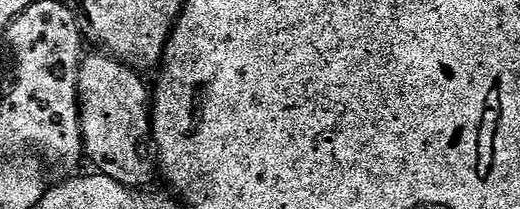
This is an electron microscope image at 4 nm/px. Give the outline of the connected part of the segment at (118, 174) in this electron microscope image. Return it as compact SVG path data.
M108 54L97 55L101 56L86 55L77 74L83 152L100 175L111 178L118 186L137 190L152 178L153 172L155 176L150 145L141 144L151 136L151 88L126 64Z

